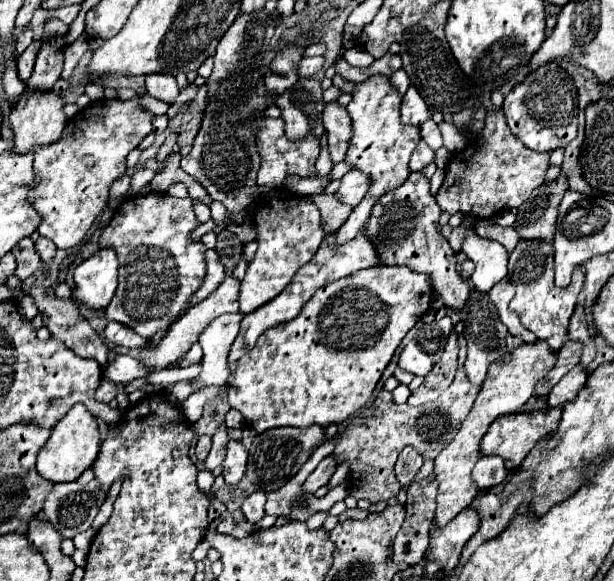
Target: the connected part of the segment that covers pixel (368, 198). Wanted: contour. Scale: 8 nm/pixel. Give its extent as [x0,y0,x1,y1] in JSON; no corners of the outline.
[335,75,419,243]

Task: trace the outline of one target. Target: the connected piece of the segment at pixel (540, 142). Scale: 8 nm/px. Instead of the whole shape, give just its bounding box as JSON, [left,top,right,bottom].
[503,61,577,151]

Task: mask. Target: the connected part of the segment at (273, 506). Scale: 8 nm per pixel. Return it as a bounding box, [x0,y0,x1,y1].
[265,435,341,521]

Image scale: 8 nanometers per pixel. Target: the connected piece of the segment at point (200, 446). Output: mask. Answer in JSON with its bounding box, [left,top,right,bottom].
[195,434,212,462]

